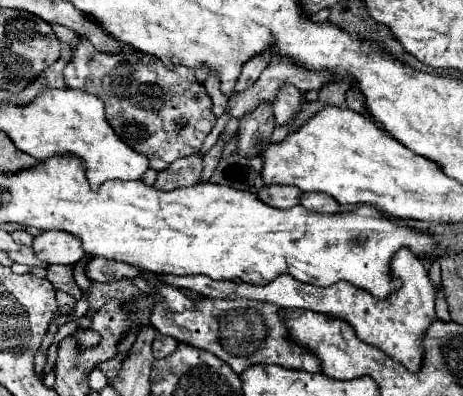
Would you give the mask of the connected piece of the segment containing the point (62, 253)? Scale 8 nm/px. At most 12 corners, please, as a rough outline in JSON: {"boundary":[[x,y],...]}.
{"boundary":[[44,231],[34,251],[48,265],[76,265],[82,241],[64,231]]}

